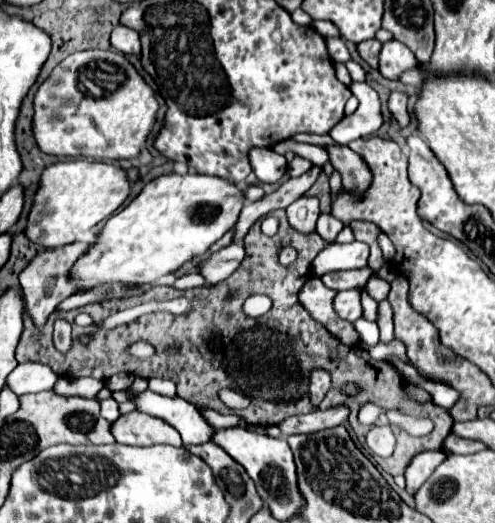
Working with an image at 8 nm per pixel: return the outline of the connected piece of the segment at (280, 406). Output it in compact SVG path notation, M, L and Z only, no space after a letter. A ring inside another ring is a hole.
M276 211L276 219L280 221L280 229L274 237L266 237L262 231L260 231L260 221L256 221L252 225L252 229L246 233L244 237L244 249L246 249L246 259L242 261L242 265L234 271L234 275L228 279L228 281L222 281L214 287L198 287L198 289L190 289L190 291L176 291L172 287L162 287L162 285L156 285L152 287L150 291L138 295L138 297L128 297L128 299L112 299L112 301L102 301L102 303L92 303L92 305L86 305L82 309L76 309L76 311L54 311L48 319L48 323L44 325L42 331L34 331L34 323L30 323L30 317L24 313L24 331L22 331L22 337L18 341L18 347L16 347L16 361L18 363L26 363L26 361L38 361L38 363L44 363L48 365L50 369L54 369L58 375L70 375L70 377L88 377L92 375L98 367L102 367L102 361L106 357L106 379L112 377L114 373L132 373L132 375L140 375L140 377L164 377L164 379L172 379L176 383L176 391L178 391L178 397L186 399L188 403L196 405L196 407L204 407L204 409L214 409L218 413L230 413L230 409L226 409L226 405L222 405L220 397L218 397L218 391L228 387L228 389L234 389L242 395L246 395L250 399L250 405L242 411L234 411L236 415L240 415L248 425L262 425L262 427L268 427L268 425L278 425L280 421L284 421L286 417L290 415L298 415L298 413L310 413L314 411L312 403L310 403L310 397L308 397L308 383L310 383L310 373L314 369L326 369L332 377L332 387L330 391L326 393L326 397L322 399L320 407L318 409L330 409L330 407L336 407L336 405L346 405L348 409L358 409L362 403L366 401L374 401L376 405L380 405L384 411L388 409L400 409L402 413L406 415L414 415L414 417L428 417L434 421L434 429L432 433L424 435L424 437L412 437L408 435L402 427L398 425L392 425L388 419L386 419L386 413L382 415L382 421L378 421L378 425L388 425L392 427L394 435L396 435L396 449L394 449L394 455L388 457L388 459L382 459L382 457L376 457L376 463L392 477L396 475L404 475L406 467L410 465L412 457L422 453L422 451L440 451L442 449L442 443L444 439L448 437L448 433L452 431L452 417L448 413L448 409L436 405L434 401L426 401L426 403L420 403L412 397L408 397L406 393L406 383L404 379L400 377L400 373L396 371L394 377L380 377L380 369L376 365L380 363L374 363L372 357L368 355L368 351L360 349L358 345L356 347L350 347L344 345L336 335L332 335L324 325L316 323L310 313L300 305L298 301L298 291L302 289L302 285L306 283L306 277L310 275L310 263L312 259L328 245L328 241L324 241L318 233L298 233L290 227L288 219L286 219L286 213L284 211ZM282 247L294 247L298 251L298 257L294 263L290 265L280 265L278 263L278 253ZM238 287L238 295L234 299L226 299L226 291L232 291ZM256 293L262 293L262 295L268 295L272 299L272 307L266 315L262 317L248 317L244 311L242 311L242 303L246 297L250 295L256 295ZM172 297L190 297L192 301L192 307L188 313L184 315L172 315L172 313L150 313L150 315L144 315L140 319L136 319L134 323L130 325L122 325L122 327L116 327L116 329L98 329L98 323L102 323L112 311L118 311L118 309L124 309L128 305L134 305L134 303L144 303L144 301L152 301L152 299L172 299ZM84 311L88 313L92 319L94 319L94 325L90 327L78 327L74 325L74 317ZM56 319L66 319L68 323L72 323L72 339L74 339L74 345L72 345L72 351L62 355L54 349L54 343L52 343L52 325ZM80 335L88 335L90 341L86 345L80 343ZM134 341L148 341L156 347L156 355L150 357L148 361L138 361L136 357L130 357L128 353L128 347L130 343ZM166 347L176 347L178 349L178 355L166 355ZM346 383L356 383L360 387L360 393L354 395L354 397L348 397L348 395L342 395L340 393L340 387L346 385Z

